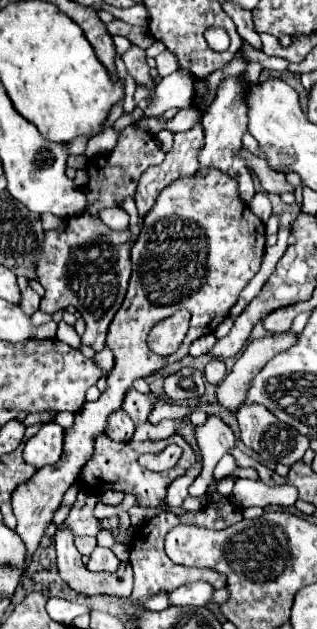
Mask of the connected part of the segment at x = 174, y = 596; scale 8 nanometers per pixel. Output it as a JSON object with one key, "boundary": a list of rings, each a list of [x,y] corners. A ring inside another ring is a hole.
{"boundary":[[[195,582],[195,584],[185,584],[173,592],[169,592],[169,604],[171,606],[205,606],[207,600],[211,598],[213,588],[205,582]]]}

